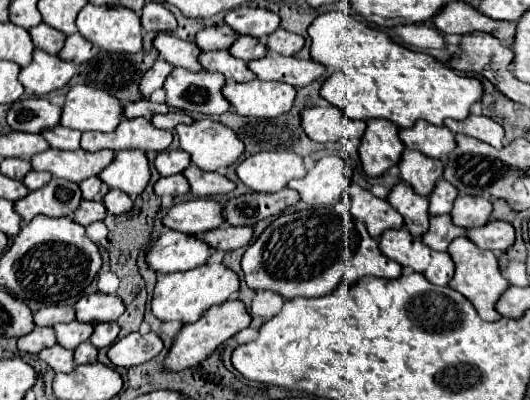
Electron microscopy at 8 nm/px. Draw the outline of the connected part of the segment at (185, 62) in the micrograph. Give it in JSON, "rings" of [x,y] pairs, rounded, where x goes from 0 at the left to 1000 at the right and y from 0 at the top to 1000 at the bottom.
{"rings":[[[296,85],[296,95],[289,100],[292,120],[300,125],[304,145],[326,165],[342,165],[342,170],[353,170],[360,180],[379,180],[383,165],[375,155],[375,115],[368,105],[353,105],[353,100],[342,100],[326,85]]]}

